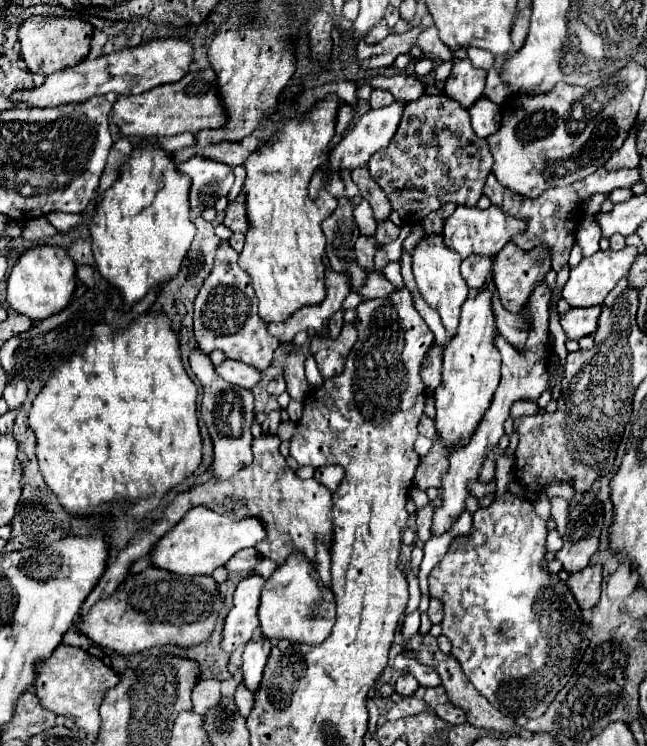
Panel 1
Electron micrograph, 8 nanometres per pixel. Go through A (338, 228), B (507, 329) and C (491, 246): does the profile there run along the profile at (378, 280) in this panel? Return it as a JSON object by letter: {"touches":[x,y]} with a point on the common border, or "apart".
{"A":{"touches":[362,283]},"B":"apart","C":"apart"}

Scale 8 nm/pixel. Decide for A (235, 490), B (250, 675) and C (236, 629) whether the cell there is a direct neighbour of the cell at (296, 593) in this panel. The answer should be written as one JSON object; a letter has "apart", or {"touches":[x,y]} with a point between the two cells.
{"A":{"touches":[302,554]},"B":{"touches":[264,636]},"C":{"touches":[258,605]}}

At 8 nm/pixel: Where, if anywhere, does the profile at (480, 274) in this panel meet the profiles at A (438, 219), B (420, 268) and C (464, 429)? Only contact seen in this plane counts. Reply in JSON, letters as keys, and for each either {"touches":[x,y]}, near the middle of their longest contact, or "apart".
{"A":"apart","B":{"touches":[463,278]},"C":{"touches":[480,288]}}

